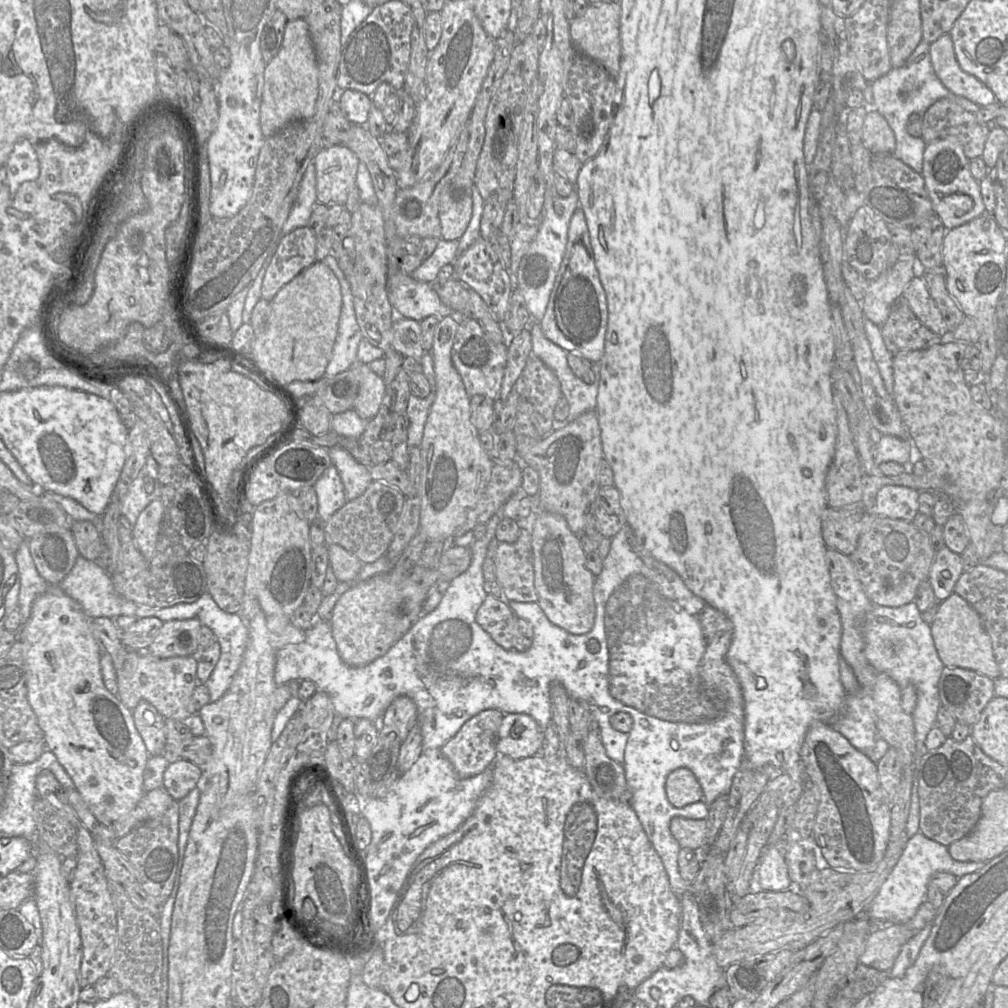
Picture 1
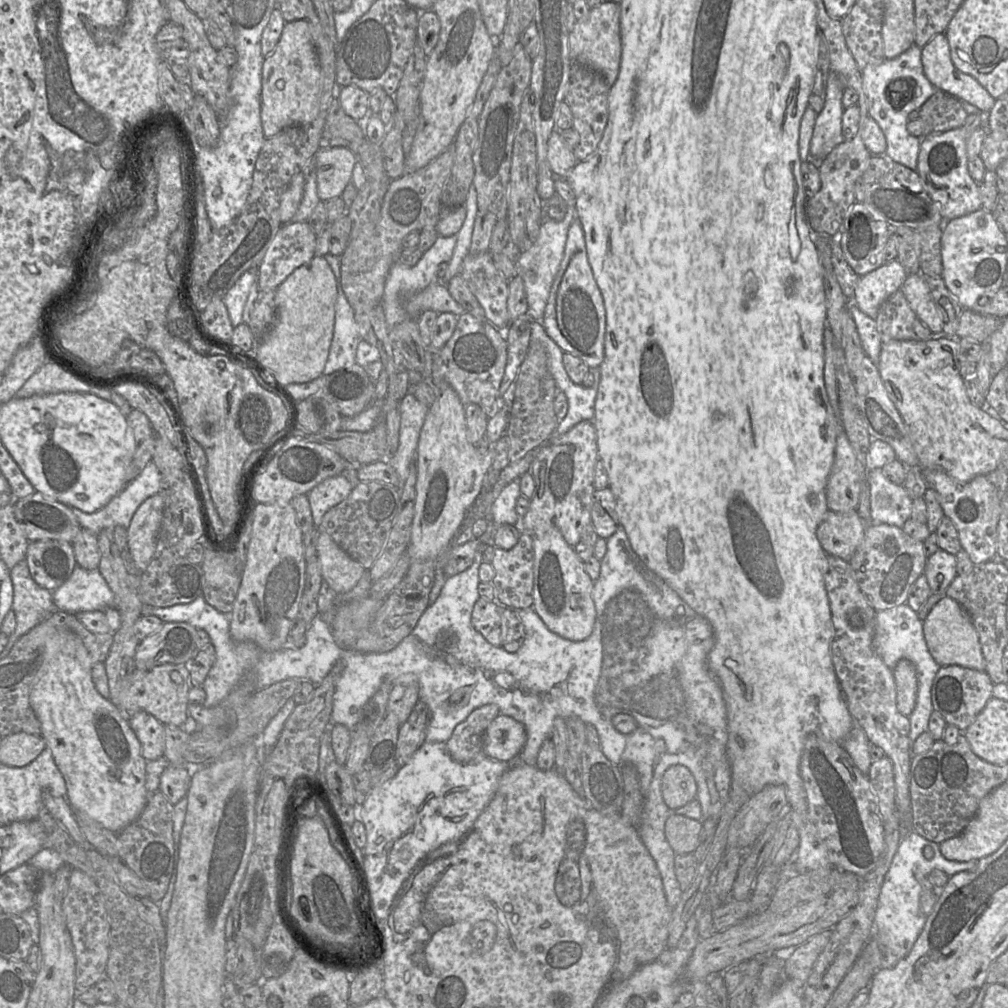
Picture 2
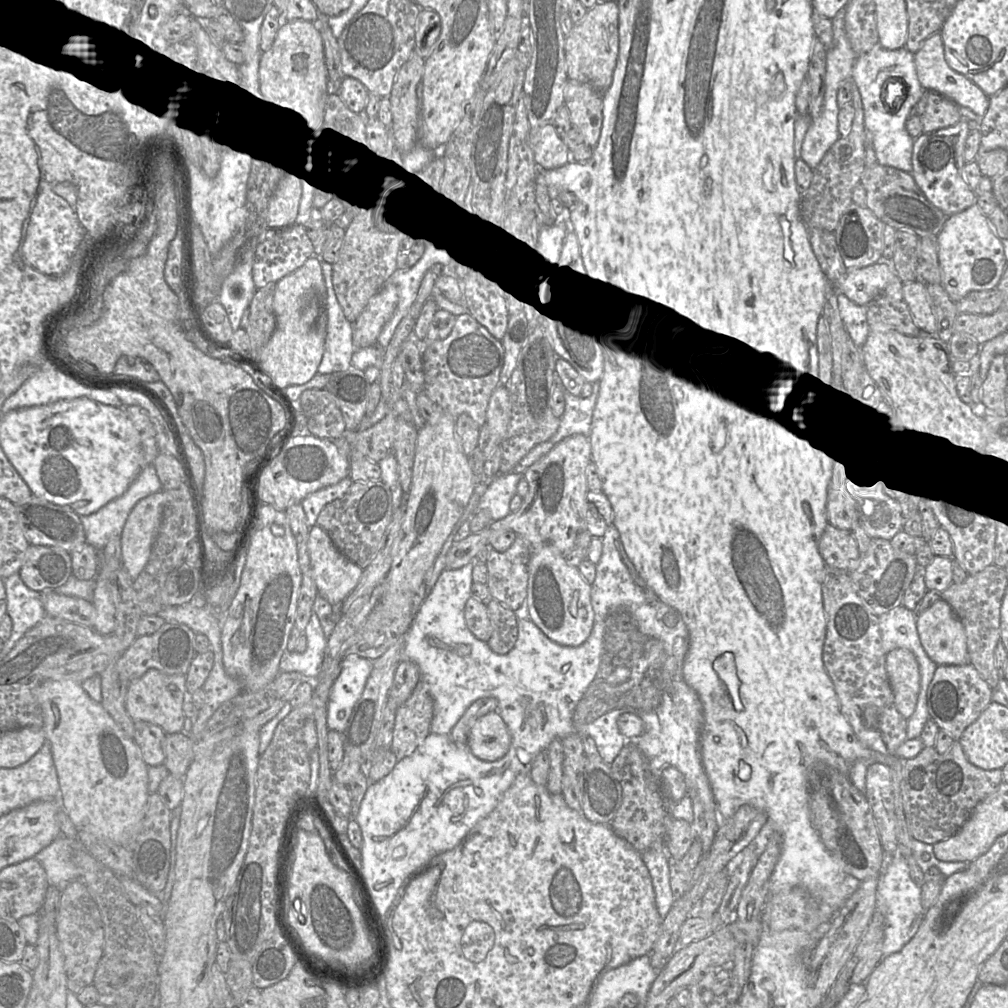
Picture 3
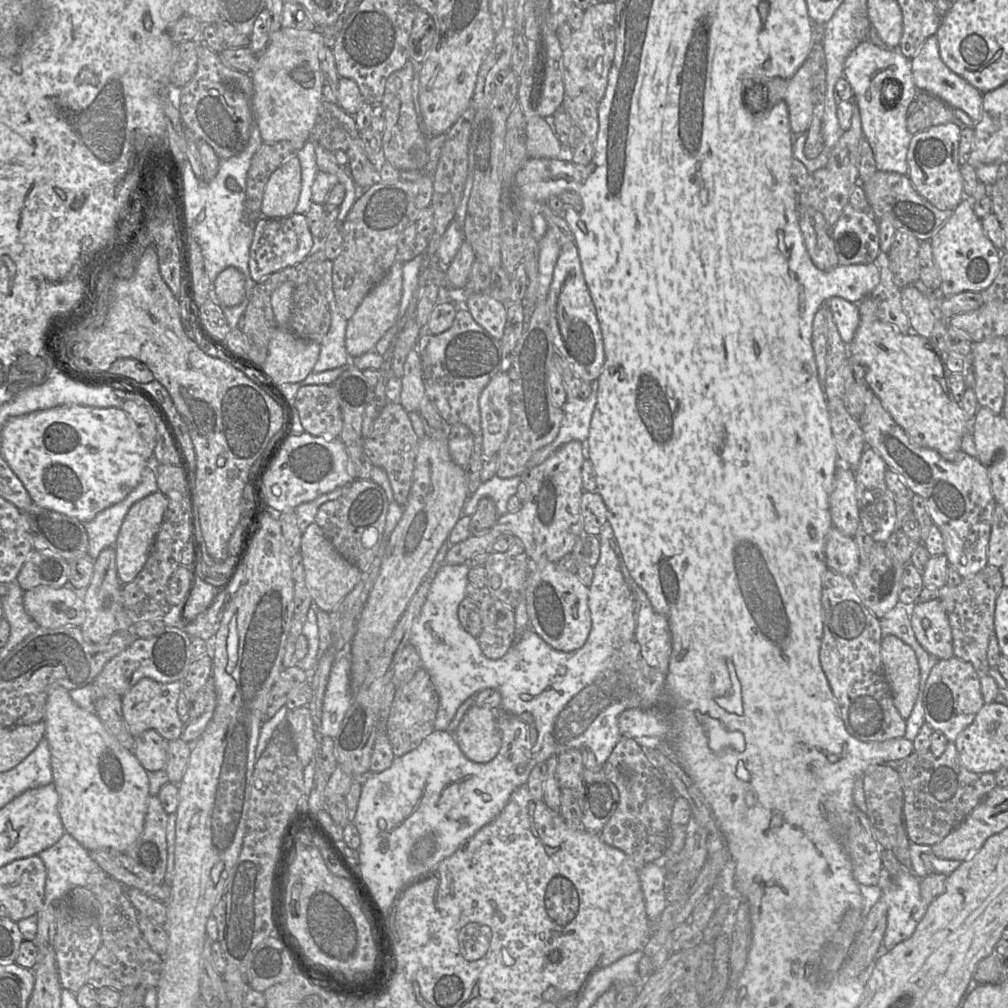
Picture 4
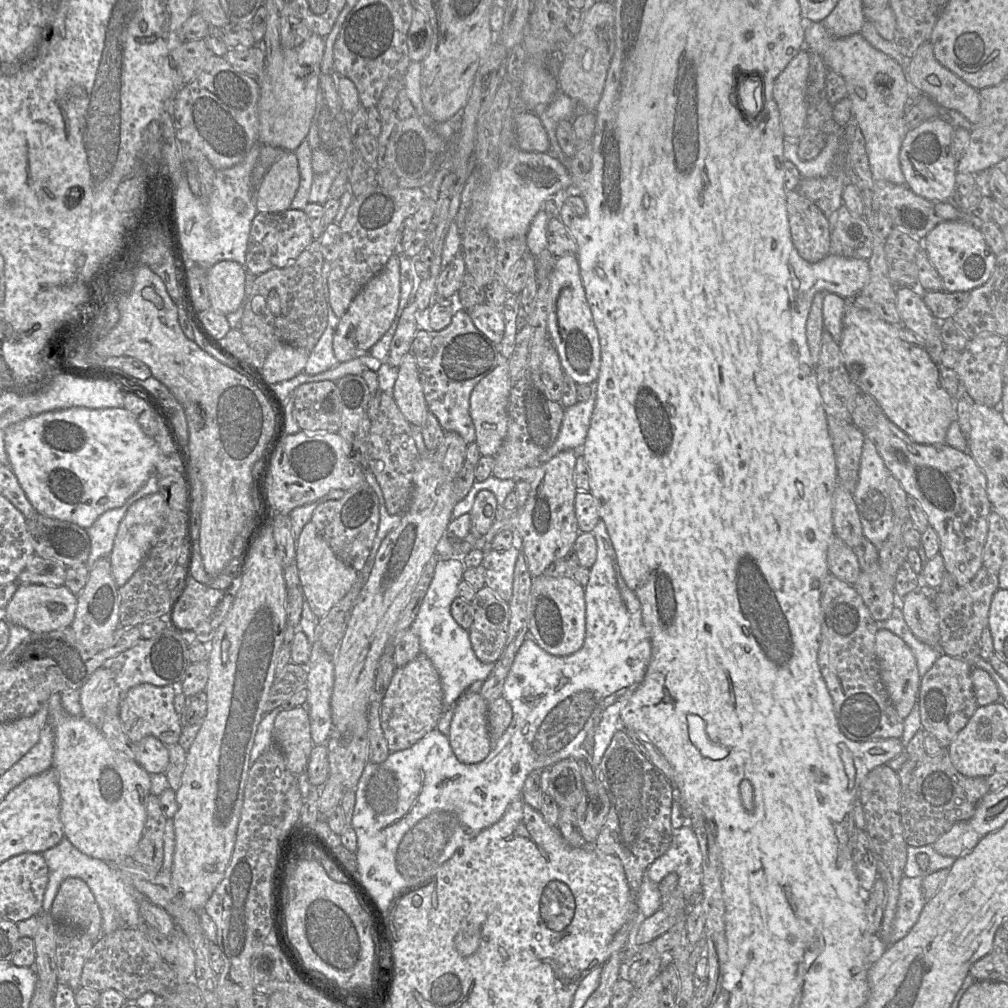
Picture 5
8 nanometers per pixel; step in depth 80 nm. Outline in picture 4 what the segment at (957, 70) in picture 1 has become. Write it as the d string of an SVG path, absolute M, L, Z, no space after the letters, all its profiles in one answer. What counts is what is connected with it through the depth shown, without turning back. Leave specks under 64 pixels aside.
M936 35L930 36L924 42L917 54L911 58L911 65L914 81L919 91L928 92L940 98L951 108L963 110L975 123L979 122L982 115L983 93L943 62Z

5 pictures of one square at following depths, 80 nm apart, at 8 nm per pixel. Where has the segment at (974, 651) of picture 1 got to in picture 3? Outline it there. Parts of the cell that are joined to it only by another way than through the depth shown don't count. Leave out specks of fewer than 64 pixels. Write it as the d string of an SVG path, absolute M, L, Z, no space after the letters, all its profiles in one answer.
M943 599L917 615L917 630L923 648L938 665L970 664L965 629Z

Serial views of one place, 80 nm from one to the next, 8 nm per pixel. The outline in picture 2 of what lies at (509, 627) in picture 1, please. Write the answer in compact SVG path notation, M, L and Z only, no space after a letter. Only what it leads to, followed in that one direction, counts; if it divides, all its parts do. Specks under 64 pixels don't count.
M481 597L476 601L471 615L473 627L492 645L501 647L502 607L497 601Z

